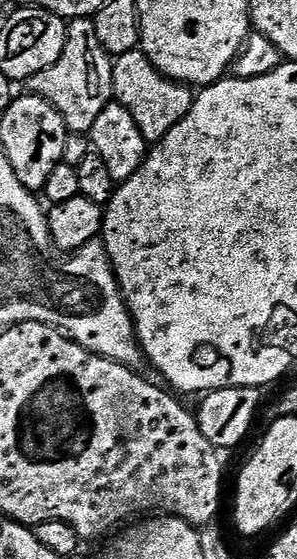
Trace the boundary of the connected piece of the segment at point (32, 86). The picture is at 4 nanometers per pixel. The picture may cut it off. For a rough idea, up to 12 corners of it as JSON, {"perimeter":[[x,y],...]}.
{"perimeter":[[92,18],[68,24],[65,51],[25,82],[72,134],[113,101],[113,61]]}

